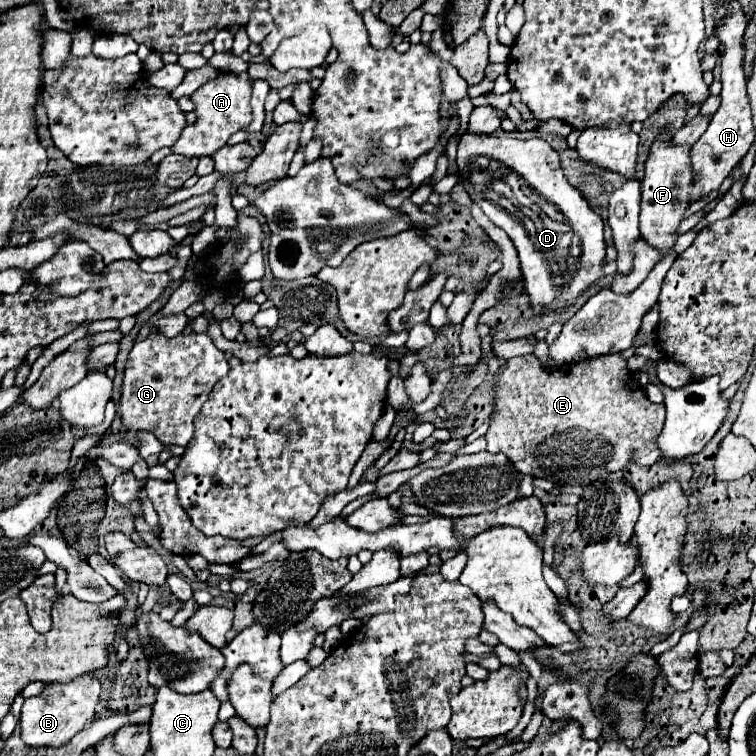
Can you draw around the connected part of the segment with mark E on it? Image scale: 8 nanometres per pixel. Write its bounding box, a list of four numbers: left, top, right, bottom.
[485,353,665,485]

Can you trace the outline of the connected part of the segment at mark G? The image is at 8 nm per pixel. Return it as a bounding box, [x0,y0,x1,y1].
[119,333,229,445]

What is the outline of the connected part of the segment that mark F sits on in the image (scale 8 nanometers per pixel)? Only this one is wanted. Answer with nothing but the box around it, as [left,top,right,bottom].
[641,135,691,255]

